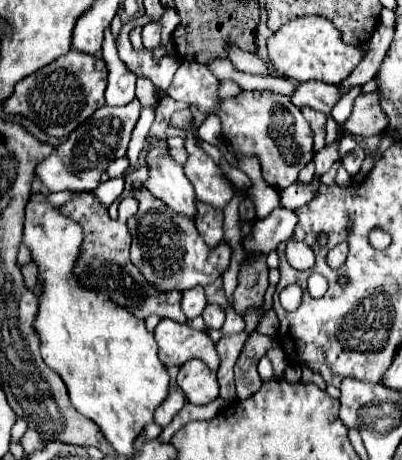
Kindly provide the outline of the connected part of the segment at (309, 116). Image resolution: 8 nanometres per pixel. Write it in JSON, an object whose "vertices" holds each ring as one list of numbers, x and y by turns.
{"vertices":[[301,107,301,111,303,111,307,123,311,125,313,133,315,133,313,151,317,153,317,151,321,151,325,147,325,121,327,121,327,117,323,113,319,113,319,111,313,111,311,107]]}

